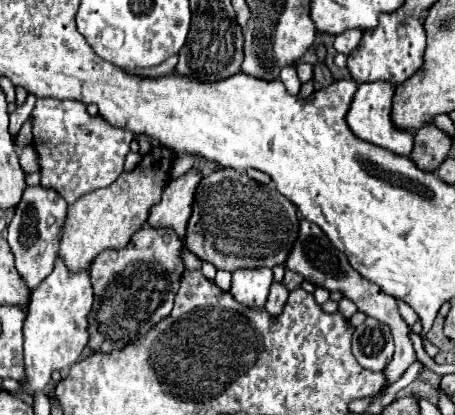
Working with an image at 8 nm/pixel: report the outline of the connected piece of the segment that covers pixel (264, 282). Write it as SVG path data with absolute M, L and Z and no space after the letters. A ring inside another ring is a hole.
M240 268L240 272L232 272L230 294L234 296L236 302L244 304L246 308L264 308L270 284L272 284L272 270Z

